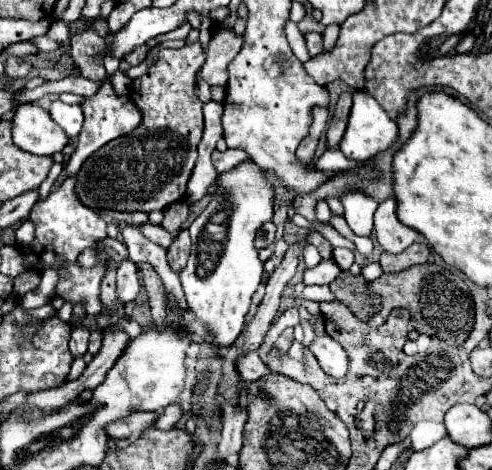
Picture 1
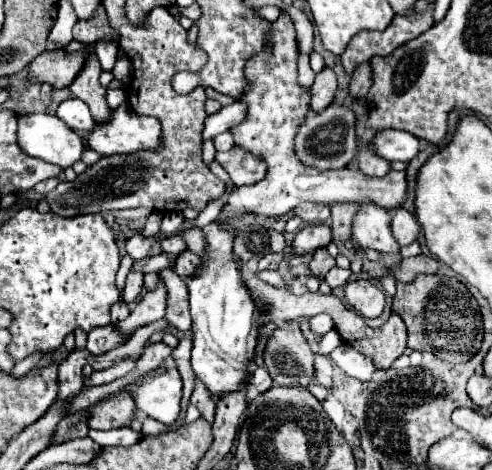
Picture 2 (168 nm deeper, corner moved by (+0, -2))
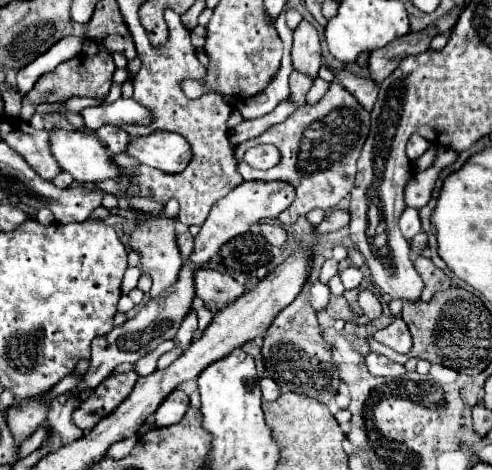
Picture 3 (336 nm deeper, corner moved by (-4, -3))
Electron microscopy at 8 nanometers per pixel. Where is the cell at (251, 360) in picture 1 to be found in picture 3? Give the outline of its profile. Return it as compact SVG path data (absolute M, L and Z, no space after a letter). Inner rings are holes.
M263 377L259 381L259 385L261 385L261 393L263 393L265 401L275 401L279 397L279 387L271 377Z

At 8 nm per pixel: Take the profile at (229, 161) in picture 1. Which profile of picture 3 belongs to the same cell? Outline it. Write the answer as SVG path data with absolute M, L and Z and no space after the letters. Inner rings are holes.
M333 81L319 103L315 105L305 103L283 123L239 145L235 149L235 155L239 159L237 169L243 175L243 179L285 181L293 185L297 199L291 203L289 209L285 209L285 217L277 217L283 225L293 225L299 217L307 215L315 207L323 211L337 207L337 203L351 191L357 173L355 163L359 159L367 135L369 135L369 111L365 111L359 105L359 101L339 81ZM261 143L273 143L281 151L281 163L275 165L273 169L257 171L243 161L245 151Z

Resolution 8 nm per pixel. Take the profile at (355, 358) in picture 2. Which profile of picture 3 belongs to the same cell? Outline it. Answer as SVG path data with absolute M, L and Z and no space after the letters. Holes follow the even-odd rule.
M369 353L365 357L365 363L369 367L369 371L373 375L381 375L381 377L391 377L391 379L399 379L403 373L407 373L405 365L401 363L393 363L387 357L379 355L379 353Z

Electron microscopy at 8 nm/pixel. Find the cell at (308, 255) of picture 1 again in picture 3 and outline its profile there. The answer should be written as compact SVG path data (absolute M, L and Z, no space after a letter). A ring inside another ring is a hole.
M321 281L313 283L311 289L309 289L309 301L311 301L311 309L315 313L323 311L327 307L327 303L329 303L329 287L325 283L321 283Z

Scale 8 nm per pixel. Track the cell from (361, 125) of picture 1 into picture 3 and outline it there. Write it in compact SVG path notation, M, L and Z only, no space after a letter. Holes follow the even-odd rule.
M411 135L411 139L407 141L407 157L409 157L411 161L415 161L415 159L419 159L429 147L431 147L431 141L423 139L421 135Z

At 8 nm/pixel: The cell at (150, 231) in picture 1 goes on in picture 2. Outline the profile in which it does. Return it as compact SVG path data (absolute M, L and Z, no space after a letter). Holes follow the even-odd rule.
M171 236L161 242L161 248L163 248L163 252L169 252L169 254L181 254L187 246L179 236Z

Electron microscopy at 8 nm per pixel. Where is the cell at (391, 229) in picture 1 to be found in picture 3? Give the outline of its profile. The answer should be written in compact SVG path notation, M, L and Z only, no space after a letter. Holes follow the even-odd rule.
M407 207L401 217L399 217L399 229L405 239L413 239L421 231L421 221L419 221L419 211Z

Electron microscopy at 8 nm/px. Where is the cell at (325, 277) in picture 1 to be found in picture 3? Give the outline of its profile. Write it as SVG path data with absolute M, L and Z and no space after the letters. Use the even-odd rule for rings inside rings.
M349 267L349 269L345 269L345 271L341 273L341 281L343 281L345 289L355 289L355 287L361 285L363 273L361 273L357 267Z

